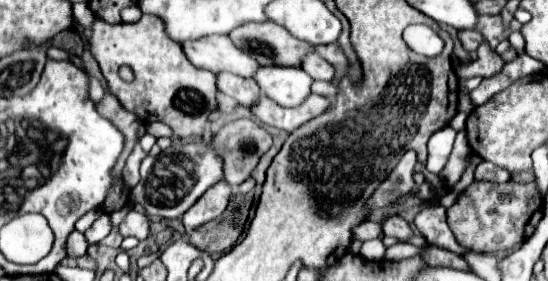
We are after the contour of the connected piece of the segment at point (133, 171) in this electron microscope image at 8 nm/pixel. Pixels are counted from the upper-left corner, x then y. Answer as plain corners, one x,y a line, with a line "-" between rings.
136,146
136,148
132,150
132,154
128,156
124,166
124,172
122,172
124,182
126,182
126,186
128,186
128,188
136,186
140,181
140,162
142,162
142,158
144,158
144,156
146,156
146,152
144,152
140,146

